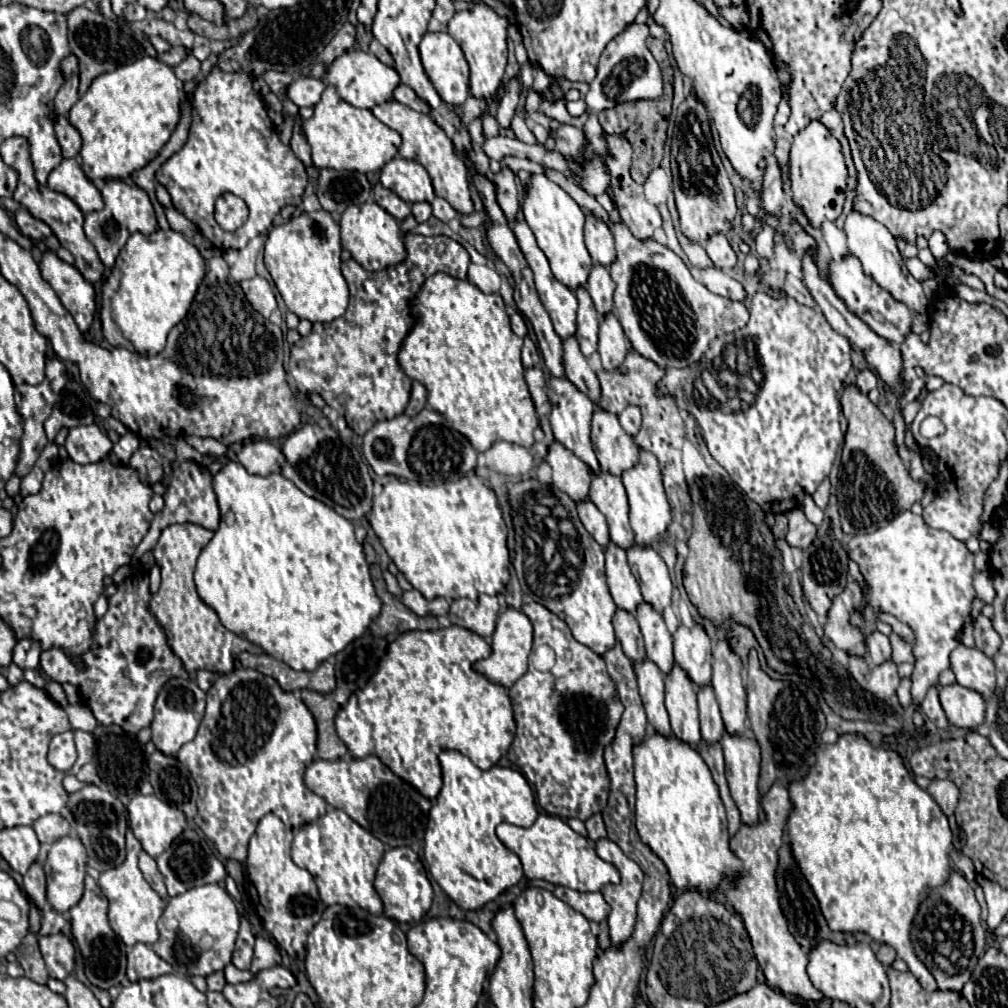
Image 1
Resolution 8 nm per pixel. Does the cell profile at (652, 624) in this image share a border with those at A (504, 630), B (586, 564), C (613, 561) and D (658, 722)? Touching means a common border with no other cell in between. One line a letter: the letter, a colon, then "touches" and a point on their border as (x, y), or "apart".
A: apart
B: apart
C: touches (637, 605)
D: touches (655, 663)

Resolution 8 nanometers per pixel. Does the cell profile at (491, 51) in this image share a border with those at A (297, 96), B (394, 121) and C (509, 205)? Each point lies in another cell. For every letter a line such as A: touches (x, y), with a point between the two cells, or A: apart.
A: apart
B: apart
C: apart

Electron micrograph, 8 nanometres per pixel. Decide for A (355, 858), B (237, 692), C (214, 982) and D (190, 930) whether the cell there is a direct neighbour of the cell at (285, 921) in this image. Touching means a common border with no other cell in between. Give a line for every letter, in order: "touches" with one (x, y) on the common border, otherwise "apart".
A: touches (314, 881)
B: touches (278, 819)
C: apart
D: apart

